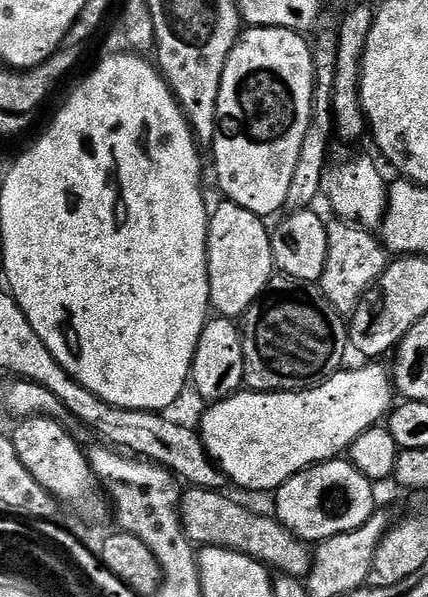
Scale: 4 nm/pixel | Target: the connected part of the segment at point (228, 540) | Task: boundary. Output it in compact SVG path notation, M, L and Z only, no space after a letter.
M188 488L179 498L179 515L183 518L183 528L187 534L187 540L195 547L221 547L222 549L232 549L238 553L249 555L255 561L266 565L268 569L279 575L288 577L306 578L311 569L312 550L308 542L302 541L300 537L295 537L289 530L281 524L274 516L262 517L259 513L254 513L251 509L246 509L243 505L238 505L231 497L226 497L226 492L214 489Z

